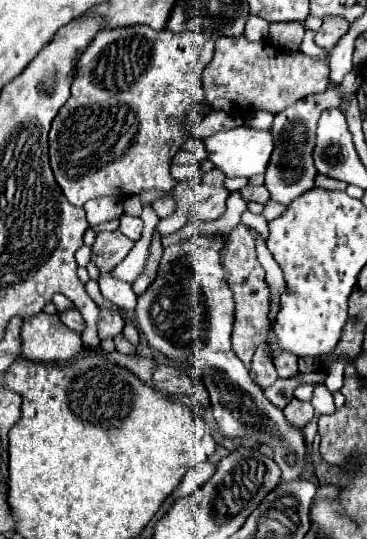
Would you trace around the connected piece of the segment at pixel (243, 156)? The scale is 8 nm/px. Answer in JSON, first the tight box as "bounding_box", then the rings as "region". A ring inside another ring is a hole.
{"bounding_box":[205,127,275,177],"region":[[[235,127],[235,129],[227,129],[227,131],[219,131],[215,135],[211,135],[209,139],[205,139],[207,145],[207,153],[209,153],[209,161],[225,173],[225,177],[255,177],[259,173],[265,173],[267,163],[271,159],[275,141],[271,131],[259,131],[253,127]]]}

